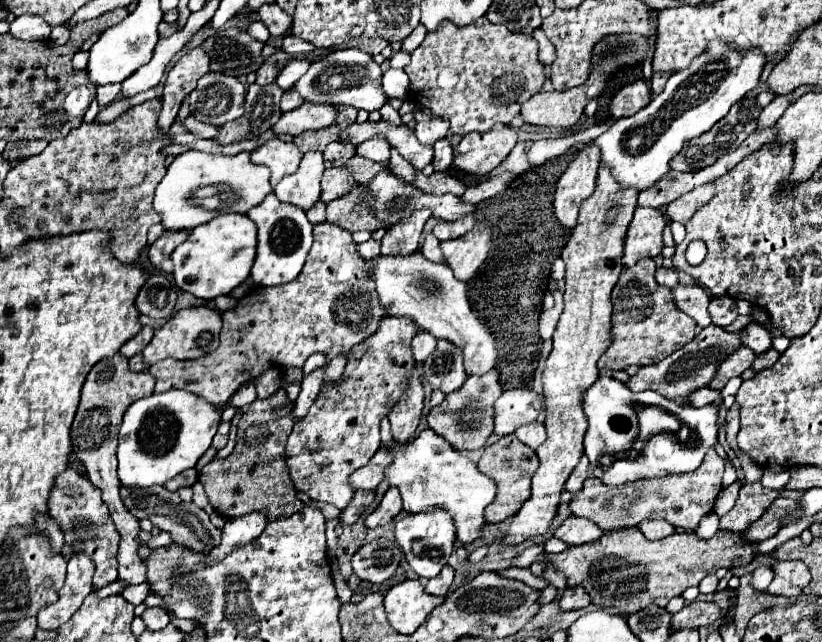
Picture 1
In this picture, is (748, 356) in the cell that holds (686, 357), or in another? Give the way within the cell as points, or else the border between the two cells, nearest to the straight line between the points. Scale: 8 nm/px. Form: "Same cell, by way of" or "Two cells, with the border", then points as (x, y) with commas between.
Two cells, with the border (708, 386), (714, 378), (718, 367), (737, 348), (743, 346)

